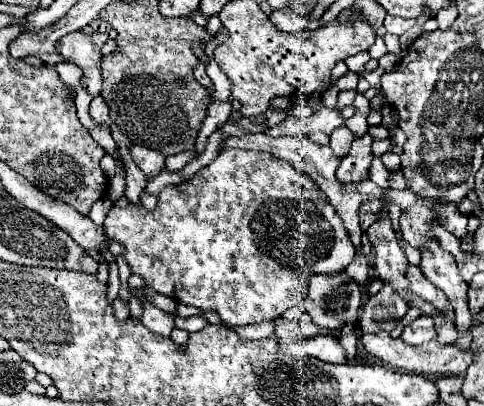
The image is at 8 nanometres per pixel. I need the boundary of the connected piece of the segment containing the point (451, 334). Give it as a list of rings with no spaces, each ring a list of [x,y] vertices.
[[[440,312],[440,318],[434,318],[436,320],[436,332],[438,332],[438,340],[444,344],[444,342],[450,342],[450,344],[454,344],[456,342],[456,338],[458,338],[458,330],[456,330],[456,326],[454,326],[454,322],[448,318],[448,316],[444,316],[442,312]]]

